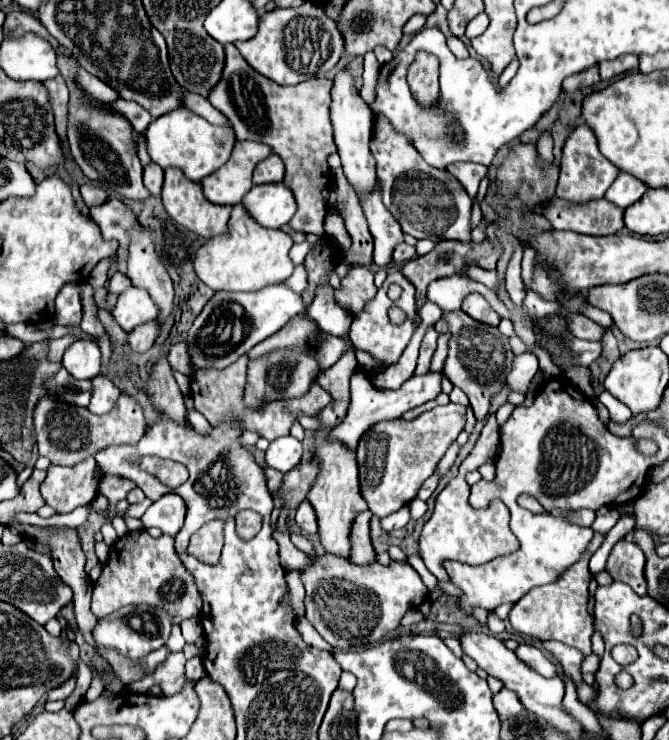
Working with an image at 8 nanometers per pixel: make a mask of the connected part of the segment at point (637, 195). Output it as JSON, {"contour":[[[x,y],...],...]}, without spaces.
{"contour":[[[621,171],[619,177],[613,181],[613,185],[607,189],[605,199],[609,199],[611,203],[615,203],[615,205],[625,209],[625,207],[633,205],[635,201],[639,201],[647,189],[649,187],[641,179],[637,179],[631,173]]]}

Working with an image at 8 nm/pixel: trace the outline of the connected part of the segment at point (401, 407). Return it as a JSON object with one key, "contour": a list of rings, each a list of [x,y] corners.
{"contour":[[[357,371],[353,377],[351,377],[351,403],[349,403],[349,411],[347,411],[347,417],[343,419],[341,425],[337,425],[333,431],[331,431],[331,439],[337,439],[341,443],[345,443],[347,447],[357,447],[357,441],[359,437],[375,423],[379,421],[385,421],[385,419],[399,419],[405,411],[417,407],[417,405],[423,405],[431,399],[435,399],[437,395],[441,393],[441,373],[427,373],[423,377],[419,375],[413,375],[409,377],[399,389],[385,389],[385,391],[377,391],[369,377],[361,371]]]}

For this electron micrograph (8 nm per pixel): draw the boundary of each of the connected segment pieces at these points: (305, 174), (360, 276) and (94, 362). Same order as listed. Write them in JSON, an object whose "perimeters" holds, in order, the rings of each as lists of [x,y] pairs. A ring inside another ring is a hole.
{"perimeters":[[[[233,43],[225,45],[225,69],[219,83],[209,93],[209,103],[219,109],[235,129],[237,139],[253,139],[267,143],[285,163],[285,185],[291,187],[297,213],[289,225],[297,231],[323,235],[323,221],[327,205],[321,197],[321,189],[329,185],[327,157],[335,153],[333,129],[329,121],[331,107],[331,79],[307,79],[299,85],[281,87],[271,79],[257,73],[237,51]]],[[[353,267],[341,279],[341,287],[335,291],[335,299],[343,309],[355,315],[365,309],[375,293],[377,287],[373,285],[373,271],[369,271],[367,267]]],[[[79,339],[63,355],[63,367],[77,379],[93,379],[101,373],[101,353],[95,341]]]]}

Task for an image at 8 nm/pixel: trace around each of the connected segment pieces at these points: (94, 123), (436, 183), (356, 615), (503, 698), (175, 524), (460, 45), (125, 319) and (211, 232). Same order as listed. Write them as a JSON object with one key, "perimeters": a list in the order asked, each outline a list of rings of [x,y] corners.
{"perimeters":[[[[59,53],[57,55],[59,71],[65,77],[71,97],[69,97],[69,125],[67,125],[67,137],[69,137],[69,147],[75,163],[83,171],[87,179],[91,179],[99,187],[109,187],[113,195],[121,195],[133,201],[145,201],[151,197],[143,185],[143,167],[139,163],[139,157],[131,153],[131,125],[123,121],[123,117],[115,117],[115,113],[99,113],[99,109],[83,109],[77,101],[89,101],[83,91],[75,85],[75,69],[77,63],[69,55]]],[[[375,115],[371,153],[377,161],[377,179],[381,181],[381,195],[385,207],[401,223],[401,229],[415,239],[431,241],[471,241],[471,197],[463,191],[463,185],[447,171],[429,167],[405,133],[393,129],[393,125],[383,117]]],[[[327,553],[315,557],[313,565],[301,571],[301,577],[307,589],[305,617],[331,647],[343,651],[381,641],[389,631],[399,627],[401,617],[411,607],[419,607],[429,599],[429,589],[419,573],[409,563],[401,561],[359,567],[343,557]]],[[[501,689],[493,697],[493,705],[495,705],[501,721],[505,721],[505,719],[509,719],[509,717],[513,717],[513,715],[523,711],[523,705],[519,705],[519,699],[513,693],[509,693],[509,689]]],[[[167,493],[145,511],[141,521],[144,528],[159,527],[163,533],[175,537],[183,525],[185,513],[187,513],[185,501],[177,493]]],[[[451,36],[447,39],[447,45],[451,52],[458,58],[465,59],[469,57],[469,52],[464,43],[457,37]]],[[[131,285],[119,295],[113,309],[113,317],[123,329],[127,329],[127,333],[145,321],[157,319],[157,315],[159,315],[159,307],[155,305],[147,289],[135,285]]],[[[169,167],[165,169],[165,185],[163,185],[163,193],[161,193],[163,205],[167,209],[167,213],[183,227],[187,227],[189,231],[201,235],[201,237],[215,237],[227,231],[227,221],[231,217],[231,207],[223,207],[223,205],[215,205],[211,201],[205,199],[201,183],[195,181],[187,181],[187,177],[183,177],[181,169]]]]}

